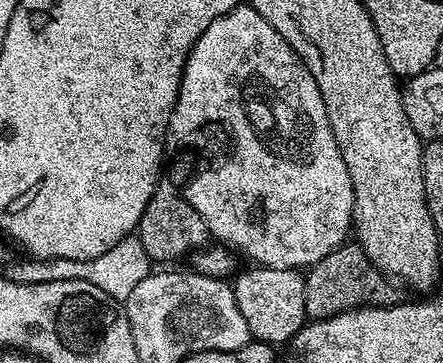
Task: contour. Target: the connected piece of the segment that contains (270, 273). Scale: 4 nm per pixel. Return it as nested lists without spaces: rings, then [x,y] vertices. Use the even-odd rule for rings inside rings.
[[[250,268],[254,269],[239,272],[233,278],[236,307],[240,307],[240,315],[244,315],[253,340],[275,347],[285,346],[308,321],[304,307],[305,276],[297,269]]]

